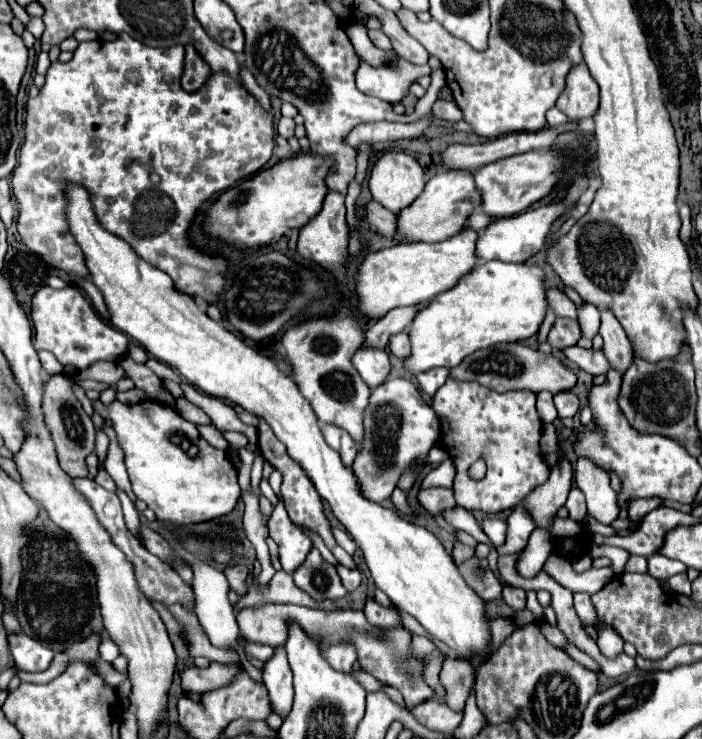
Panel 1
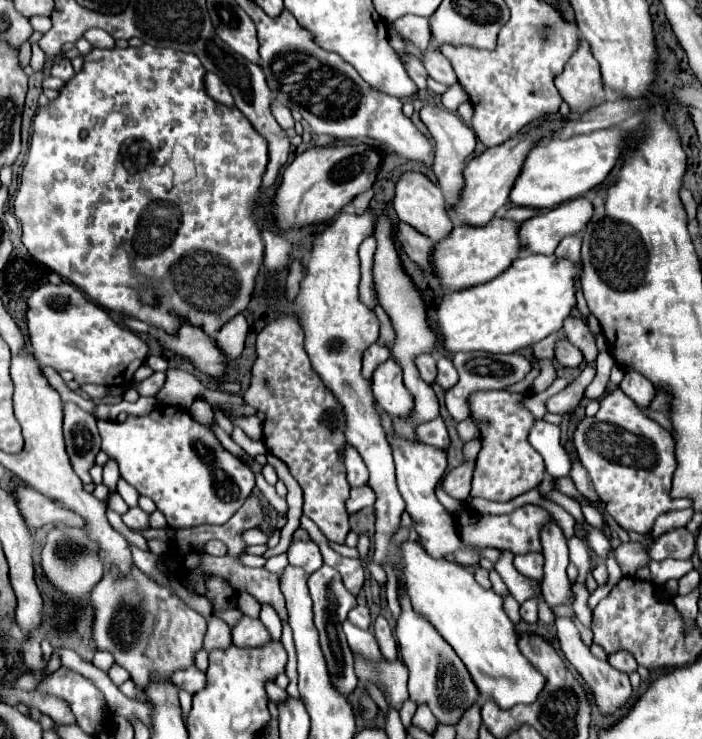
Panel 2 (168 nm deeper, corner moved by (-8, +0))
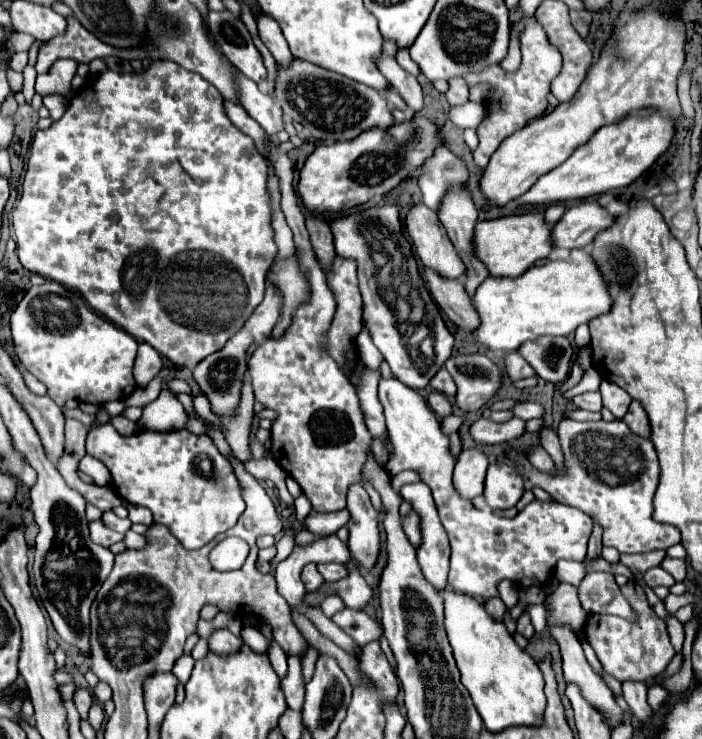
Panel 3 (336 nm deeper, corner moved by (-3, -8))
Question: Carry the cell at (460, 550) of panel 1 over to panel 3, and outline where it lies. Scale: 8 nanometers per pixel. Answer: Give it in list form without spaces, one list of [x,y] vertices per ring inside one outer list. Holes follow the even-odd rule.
[[[494,598],[492,602],[488,600],[486,604],[484,604],[484,608],[486,608],[486,612],[490,614],[490,616],[494,616],[494,620],[504,620],[504,614],[506,614],[506,606],[504,606],[504,602],[500,600],[500,598]]]

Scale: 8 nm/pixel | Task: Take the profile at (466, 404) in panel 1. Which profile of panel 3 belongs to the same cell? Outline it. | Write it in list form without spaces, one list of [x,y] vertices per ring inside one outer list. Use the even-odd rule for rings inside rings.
[[[490,464],[484,496],[490,508],[506,510],[516,506],[524,494],[524,478],[512,464]]]

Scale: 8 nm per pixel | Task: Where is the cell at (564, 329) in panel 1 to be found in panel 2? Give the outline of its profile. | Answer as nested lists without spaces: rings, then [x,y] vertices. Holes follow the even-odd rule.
[[[559,330],[559,332],[547,336],[545,340],[541,340],[539,344],[533,346],[533,354],[535,354],[537,358],[553,358],[553,346],[557,344],[557,340],[559,340],[561,336],[565,336],[563,330]]]

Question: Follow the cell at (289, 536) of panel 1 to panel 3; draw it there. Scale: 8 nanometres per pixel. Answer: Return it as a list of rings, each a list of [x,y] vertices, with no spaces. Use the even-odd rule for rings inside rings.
[[[316,564],[304,566],[304,570],[302,570],[302,582],[304,582],[304,586],[306,586],[306,592],[316,592],[316,590],[320,588],[320,584],[324,584],[324,578],[322,578],[322,574],[318,572]]]

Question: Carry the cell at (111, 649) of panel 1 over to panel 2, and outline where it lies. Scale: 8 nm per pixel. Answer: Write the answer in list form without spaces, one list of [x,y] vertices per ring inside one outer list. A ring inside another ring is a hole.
[[[99,650],[99,652],[95,652],[95,658],[93,658],[93,664],[97,666],[97,668],[101,668],[101,670],[109,670],[111,668],[111,664],[113,664],[115,660],[113,660],[113,656],[111,656],[111,652],[105,652],[105,650]]]

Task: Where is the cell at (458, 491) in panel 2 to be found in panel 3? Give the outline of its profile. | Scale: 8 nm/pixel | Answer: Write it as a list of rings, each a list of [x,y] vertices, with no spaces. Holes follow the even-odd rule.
[[[478,448],[462,450],[454,468],[454,486],[464,498],[476,498],[484,492],[484,476],[488,470],[488,458]]]

